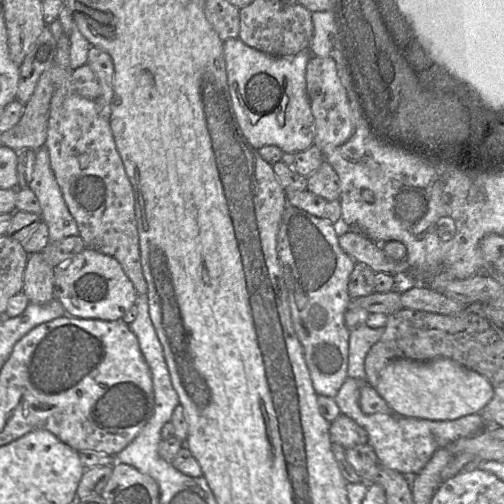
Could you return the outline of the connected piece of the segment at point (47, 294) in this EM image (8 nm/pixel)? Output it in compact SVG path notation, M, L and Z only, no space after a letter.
M41 253L29 254L23 275L23 292L31 303L45 304L55 298L54 268L44 260Z

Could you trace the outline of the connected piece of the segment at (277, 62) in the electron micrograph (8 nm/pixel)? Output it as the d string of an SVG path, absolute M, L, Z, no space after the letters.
M230 38L223 42L227 83L232 107L246 140L255 148L275 145L283 153L300 152L314 144L315 121L306 89L306 66L313 56L309 48L293 55L274 56L247 46L241 39Z

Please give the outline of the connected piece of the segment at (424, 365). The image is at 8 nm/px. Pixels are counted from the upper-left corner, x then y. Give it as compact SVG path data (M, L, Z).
M436 358L430 361L393 359L383 368L375 391L397 415L437 421L454 420L480 413L494 395L494 388L486 377L449 358Z

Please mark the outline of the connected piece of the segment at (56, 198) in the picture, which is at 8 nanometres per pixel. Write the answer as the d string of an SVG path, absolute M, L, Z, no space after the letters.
M45 146L35 151L32 180L28 188L36 195L41 206L42 221L49 231L49 242L79 234L78 226L64 200L50 164Z

